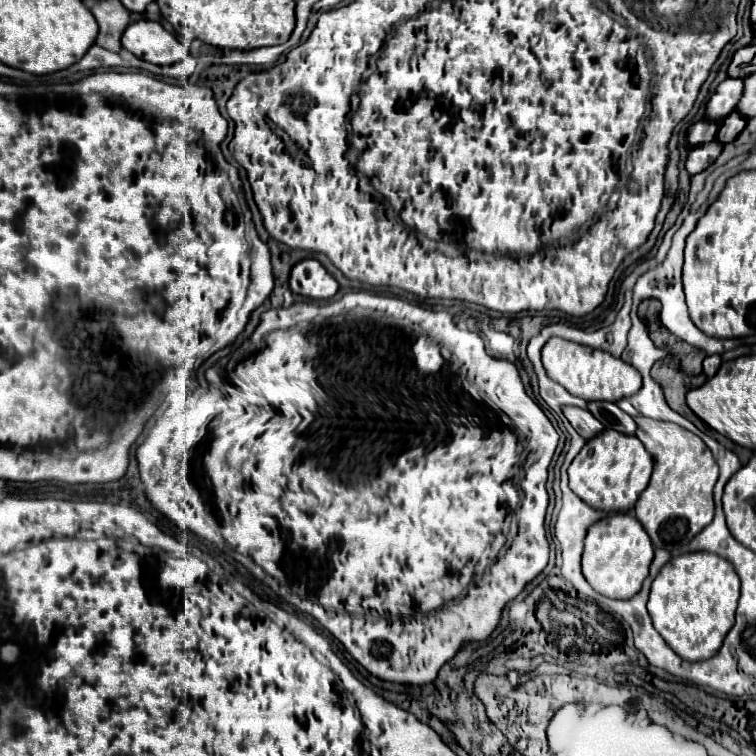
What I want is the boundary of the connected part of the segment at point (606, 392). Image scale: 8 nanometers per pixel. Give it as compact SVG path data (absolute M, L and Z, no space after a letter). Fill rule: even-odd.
M551 338L541 350L541 358L549 378L559 382L567 392L587 402L593 402L593 400L619 402L621 398L633 396L641 388L641 374L631 364L611 356L605 350L593 350L589 346L569 342L563 338Z

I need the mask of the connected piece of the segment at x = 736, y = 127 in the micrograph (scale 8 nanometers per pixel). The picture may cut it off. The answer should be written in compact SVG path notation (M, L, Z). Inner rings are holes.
M733 110L733 112L723 120L723 124L721 124L719 132L717 132L717 140L723 142L723 144L733 142L733 140L741 134L741 130L743 130L745 126L747 126L747 118L745 118L745 116L739 116L739 112Z

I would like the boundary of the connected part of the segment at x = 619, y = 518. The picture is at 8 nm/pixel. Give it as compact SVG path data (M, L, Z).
M613 514L595 522L587 530L585 552L583 552L583 576L593 586L595 592L607 598L633 598L643 580L649 574L653 562L653 544L635 516Z

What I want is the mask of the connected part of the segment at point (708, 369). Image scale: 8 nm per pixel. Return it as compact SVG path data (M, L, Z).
M719 354L707 356L707 358L703 360L703 372L707 374L707 378L715 376L715 372L719 370L719 364L721 364L721 356L719 356Z

